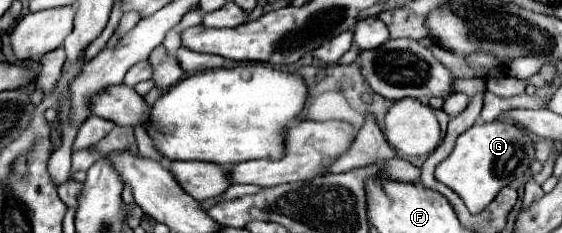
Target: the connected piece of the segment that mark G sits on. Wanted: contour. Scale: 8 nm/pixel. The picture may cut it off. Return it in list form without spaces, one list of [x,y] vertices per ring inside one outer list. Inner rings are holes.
[[[502,121],[476,123],[456,141],[454,151],[435,169],[435,178],[460,195],[470,213],[486,209],[498,191],[510,185],[514,179],[524,177],[530,163],[534,161],[534,147],[530,133],[522,127]]]

